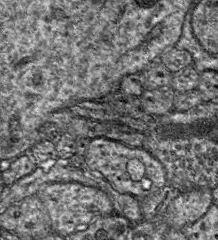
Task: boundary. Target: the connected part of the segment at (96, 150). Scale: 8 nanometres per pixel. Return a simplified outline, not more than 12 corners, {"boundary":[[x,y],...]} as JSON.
{"boundary":[[91,139],[84,161],[121,194],[142,199],[167,185],[144,148]]}

